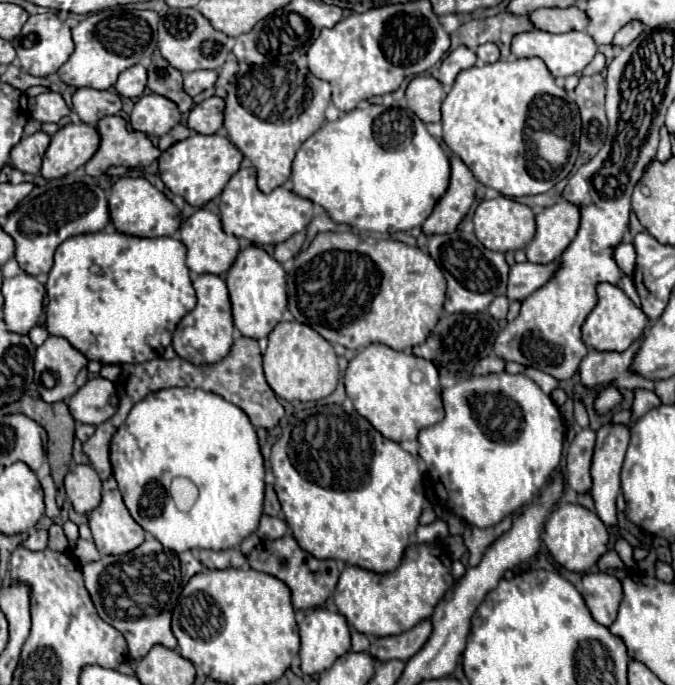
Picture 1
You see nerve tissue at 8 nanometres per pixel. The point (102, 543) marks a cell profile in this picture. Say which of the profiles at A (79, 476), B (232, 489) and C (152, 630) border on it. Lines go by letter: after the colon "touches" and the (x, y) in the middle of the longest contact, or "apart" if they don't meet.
A: touches (99, 503)
B: touches (129, 512)
C: touches (126, 551)

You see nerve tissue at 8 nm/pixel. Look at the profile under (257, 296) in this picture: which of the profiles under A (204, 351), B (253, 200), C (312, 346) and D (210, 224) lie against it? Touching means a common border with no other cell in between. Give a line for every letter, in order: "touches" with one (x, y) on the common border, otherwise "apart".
A: touches (229, 301)
B: touches (254, 244)
C: touches (273, 328)
D: touches (233, 261)

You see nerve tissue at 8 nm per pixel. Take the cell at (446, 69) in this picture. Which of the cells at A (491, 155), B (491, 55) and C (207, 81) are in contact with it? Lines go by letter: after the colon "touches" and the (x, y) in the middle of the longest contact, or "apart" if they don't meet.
A: touches (459, 74)
B: touches (476, 56)
C: apart

